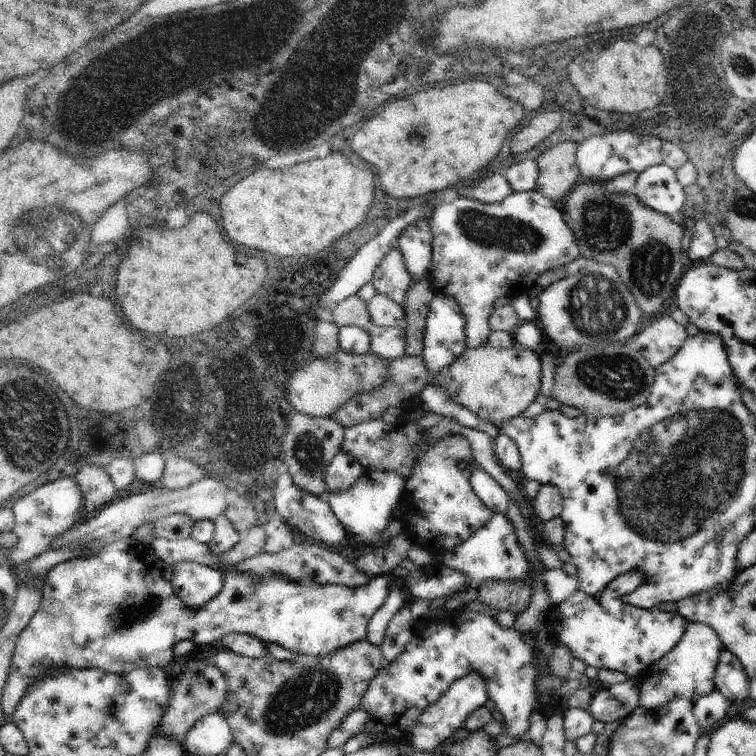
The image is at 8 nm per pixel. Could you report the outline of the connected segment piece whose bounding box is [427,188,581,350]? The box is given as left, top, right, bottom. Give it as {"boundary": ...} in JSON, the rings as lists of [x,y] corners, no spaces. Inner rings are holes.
{"boundary":[[[535,188],[531,192],[513,192],[499,204],[481,204],[479,200],[471,198],[457,198],[449,204],[441,202],[433,214],[431,214],[431,264],[427,278],[435,290],[435,296],[441,294],[445,298],[451,298],[461,308],[461,314],[465,318],[465,348],[477,350],[487,346],[487,338],[491,336],[491,328],[487,324],[489,314],[493,312],[493,302],[501,296],[519,296],[527,294],[533,286],[533,282],[549,272],[559,270],[567,264],[571,264],[575,258],[579,258],[579,246],[575,240],[575,234],[569,224],[561,218],[561,212],[553,206],[549,198],[545,198]]]}

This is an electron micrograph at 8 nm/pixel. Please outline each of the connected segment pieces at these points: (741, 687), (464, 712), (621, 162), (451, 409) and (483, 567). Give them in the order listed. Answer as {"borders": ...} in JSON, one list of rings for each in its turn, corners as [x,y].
{"borders":[[[[725,648],[719,654],[713,682],[715,682],[715,690],[729,702],[741,702],[749,698],[749,688],[751,688],[749,676],[745,674],[741,660]]],[[[471,672],[471,674],[465,674],[463,678],[457,678],[433,704],[427,704],[425,710],[419,714],[417,718],[417,724],[409,730],[411,734],[411,746],[413,746],[413,752],[433,752],[433,748],[437,744],[441,744],[443,740],[447,740],[449,736],[457,738],[461,734],[461,726],[463,726],[463,720],[477,708],[481,708],[485,704],[485,700],[489,698],[489,692],[487,692],[487,682],[481,674],[477,672]]],[[[621,130],[621,132],[609,132],[603,136],[591,136],[585,138],[577,144],[575,150],[575,164],[579,168],[577,174],[577,184],[607,184],[613,182],[617,176],[635,172],[635,174],[643,174],[647,168],[651,166],[659,166],[659,164],[667,164],[669,168],[677,170],[681,168],[685,162],[689,160],[689,152],[683,152],[683,148],[679,144],[673,146],[673,142],[661,140],[657,136],[641,136],[641,134],[633,134],[629,130]]],[[[425,386],[423,392],[417,398],[421,400],[421,404],[423,404],[423,408],[427,412],[435,412],[435,414],[447,416],[447,418],[459,422],[465,428],[471,428],[471,430],[477,430],[477,432],[485,432],[493,440],[501,434],[495,424],[483,422],[477,414],[473,414],[471,410],[467,410],[463,404],[451,400],[447,396],[447,392],[445,392],[443,386],[437,386],[437,388],[435,386]]],[[[493,514],[493,518],[487,522],[487,526],[479,528],[471,538],[467,538],[463,544],[455,546],[453,550],[437,550],[435,558],[449,566],[451,570],[459,570],[461,574],[469,576],[471,588],[477,588],[483,580],[525,580],[529,578],[529,564],[523,558],[523,552],[515,540],[513,526],[505,518],[505,514]]]]}

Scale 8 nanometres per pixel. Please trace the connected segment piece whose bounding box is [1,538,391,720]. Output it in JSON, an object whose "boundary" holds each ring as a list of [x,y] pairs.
{"boundary":[[[133,538],[103,546],[93,558],[75,558],[53,566],[43,586],[41,604],[29,624],[17,636],[11,654],[9,676],[1,698],[7,720],[27,694],[29,684],[33,684],[37,678],[37,670],[41,672],[43,668],[57,668],[59,672],[69,672],[99,668],[111,674],[127,674],[139,668],[163,668],[175,658],[171,648],[181,640],[193,640],[195,646],[211,646],[229,634],[249,634],[265,644],[279,644],[299,656],[321,658],[333,654],[335,650],[343,650],[345,646],[365,640],[369,618],[383,606],[383,602],[387,602],[391,590],[389,576],[377,576],[361,588],[347,588],[335,584],[299,586],[275,576],[255,582],[249,574],[227,572],[221,594],[209,600],[201,610],[189,610],[175,596],[173,584],[163,578],[163,570],[165,564],[155,556],[153,546],[149,542],[135,542]]]}

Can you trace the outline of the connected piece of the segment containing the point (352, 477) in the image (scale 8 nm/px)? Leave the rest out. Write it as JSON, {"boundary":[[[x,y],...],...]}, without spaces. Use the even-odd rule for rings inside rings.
{"boundary":[[[337,452],[327,466],[325,472],[325,486],[327,494],[345,492],[351,488],[351,484],[365,472],[365,468],[347,452]]]}

